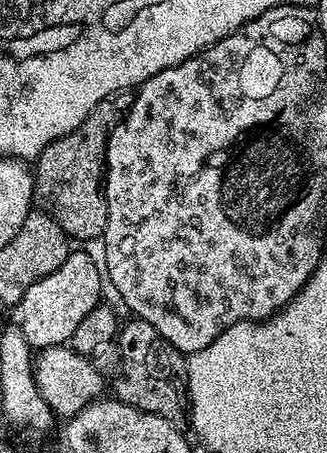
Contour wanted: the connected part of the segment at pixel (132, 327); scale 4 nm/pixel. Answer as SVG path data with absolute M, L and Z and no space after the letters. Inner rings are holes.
M136 316L128 320L130 322L120 327L115 339L121 357L117 373L111 378L111 390L114 390L112 393L116 401L159 416L172 426L184 427L184 422L186 425L191 418L186 355L180 354L170 342L163 340L163 336L159 336L147 320Z

